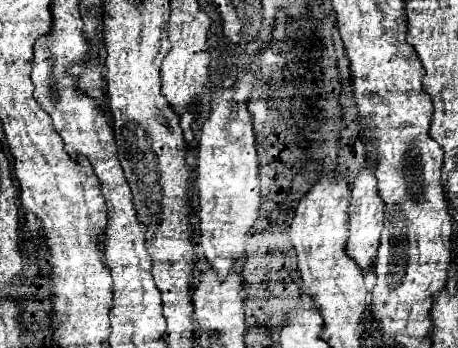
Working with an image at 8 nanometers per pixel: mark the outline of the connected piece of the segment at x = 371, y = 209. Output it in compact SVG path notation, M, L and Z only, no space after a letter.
M372 161L366 163L366 167L360 171L360 175L356 177L354 185L352 185L352 199L350 199L350 207L348 207L348 239L344 245L344 251L348 253L348 257L352 257L356 261L356 265L360 267L360 271L370 271L372 265L376 263L376 251L380 245L380 233L382 233L382 225L384 225L384 207L382 207L382 199L376 191L376 177L372 171Z

